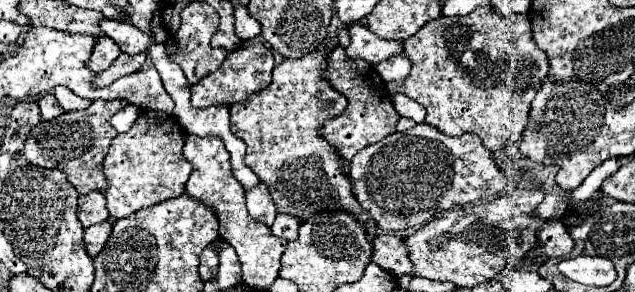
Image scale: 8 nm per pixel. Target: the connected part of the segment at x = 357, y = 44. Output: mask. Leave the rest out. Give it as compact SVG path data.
M358 23L348 27L348 35L350 35L350 45L346 47L346 55L352 59L364 59L368 63L378 65L380 61L390 59L392 55L398 55L402 51L402 43L380 39Z

